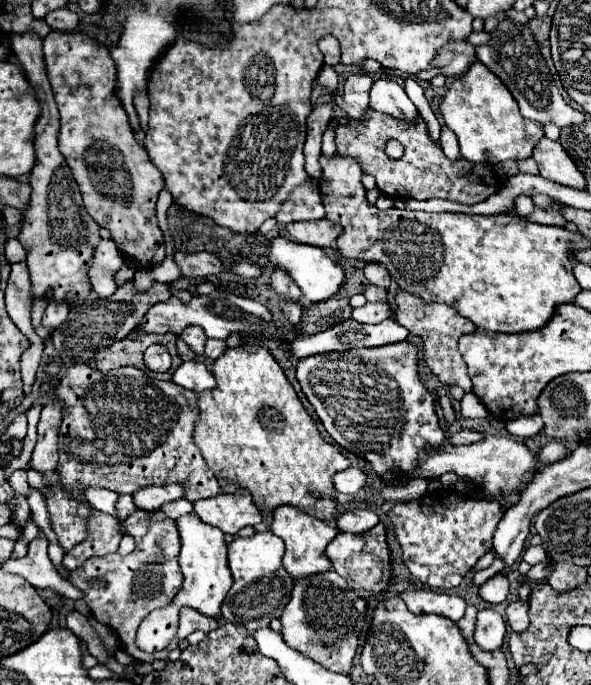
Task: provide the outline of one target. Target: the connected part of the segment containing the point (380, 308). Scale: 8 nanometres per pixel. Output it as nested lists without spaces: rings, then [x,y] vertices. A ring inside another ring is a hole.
[[[365,303],[363,307],[353,309],[353,319],[357,323],[381,323],[393,315],[387,303]]]

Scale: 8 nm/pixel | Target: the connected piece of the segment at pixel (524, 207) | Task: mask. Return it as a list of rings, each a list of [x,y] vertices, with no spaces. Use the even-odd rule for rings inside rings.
[[[517,197],[517,203],[515,203],[515,211],[519,213],[519,215],[529,215],[529,213],[533,213],[533,209],[535,209],[535,205],[533,205],[533,199],[531,197]]]

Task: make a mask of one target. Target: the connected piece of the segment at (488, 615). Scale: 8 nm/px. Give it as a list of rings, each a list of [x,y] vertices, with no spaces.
[[[483,609],[477,613],[477,623],[475,623],[475,643],[483,651],[497,651],[503,647],[505,641],[505,619],[493,611],[493,609]]]

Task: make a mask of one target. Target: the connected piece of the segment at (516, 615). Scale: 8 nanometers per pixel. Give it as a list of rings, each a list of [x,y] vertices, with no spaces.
[[[513,601],[507,607],[507,623],[513,631],[525,631],[529,627],[529,617],[527,617],[529,603],[527,601]]]

